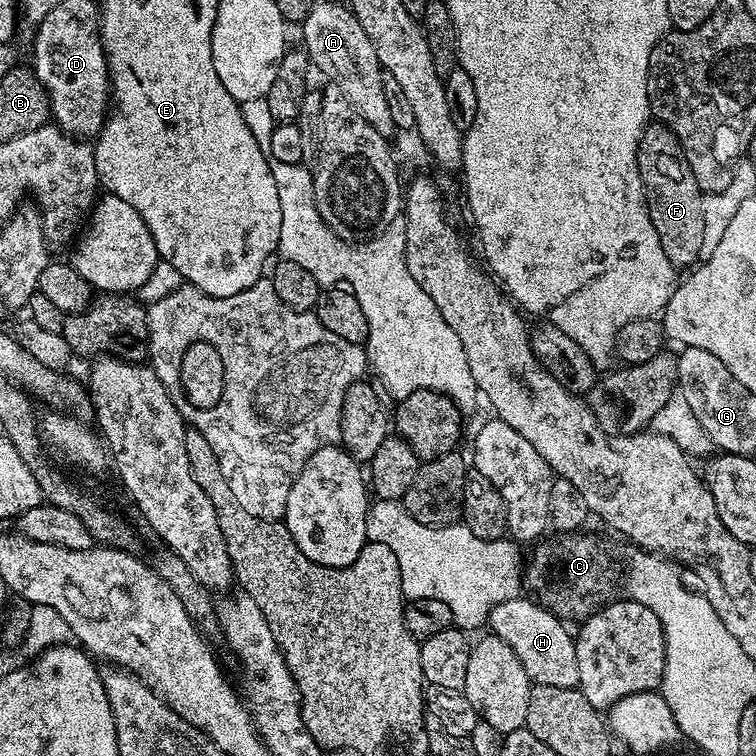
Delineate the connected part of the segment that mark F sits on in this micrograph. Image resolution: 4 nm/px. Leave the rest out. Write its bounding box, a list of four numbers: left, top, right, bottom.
[637,122,708,270]

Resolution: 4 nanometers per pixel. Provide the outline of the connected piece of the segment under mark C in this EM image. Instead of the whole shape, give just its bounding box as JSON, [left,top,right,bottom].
[526,530,618,622]

